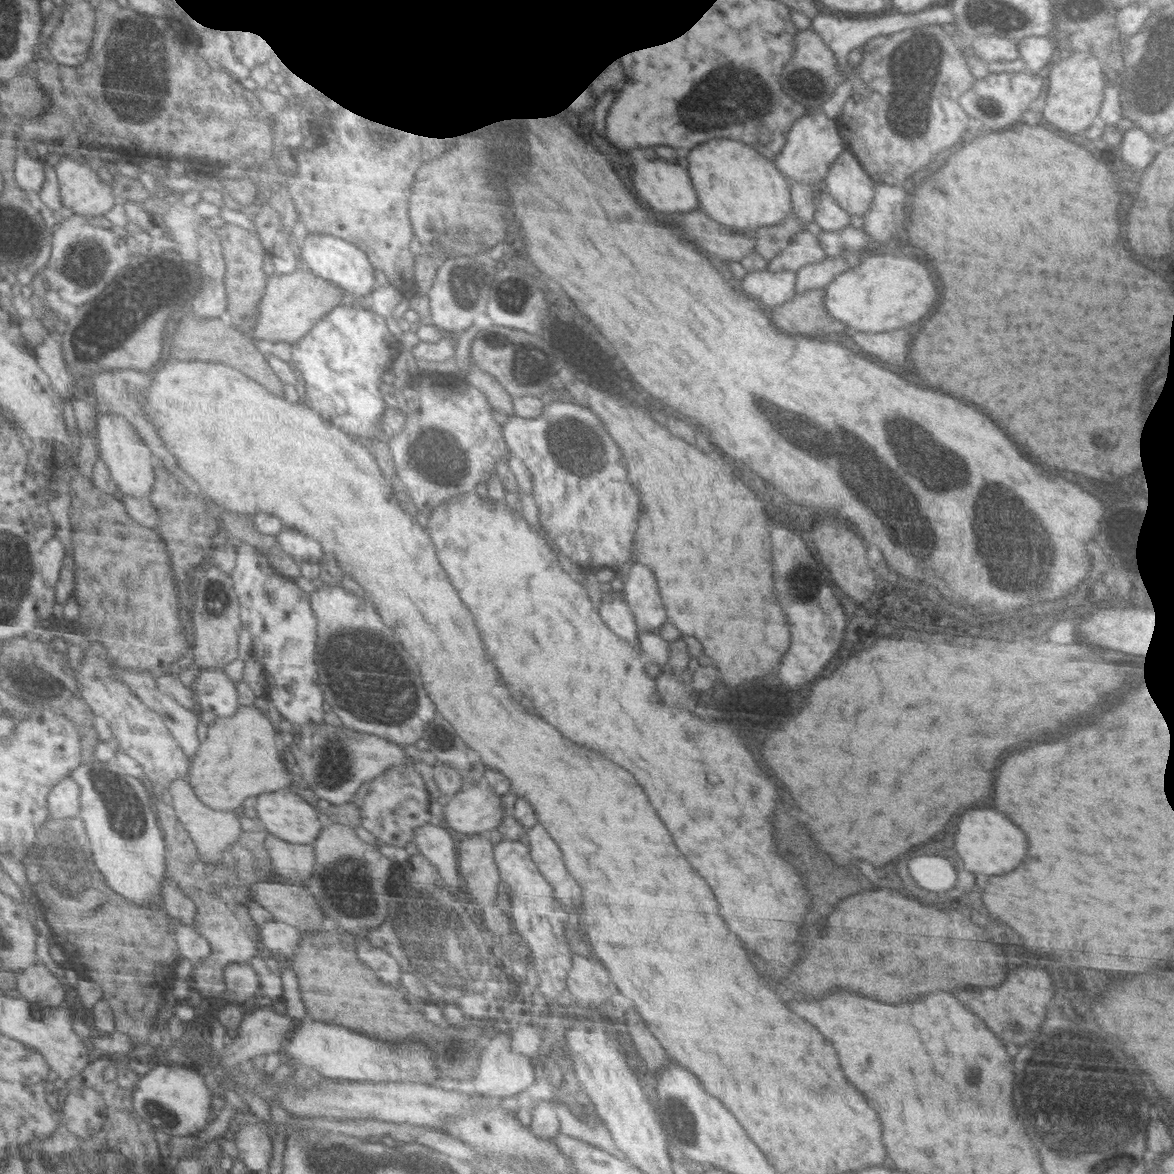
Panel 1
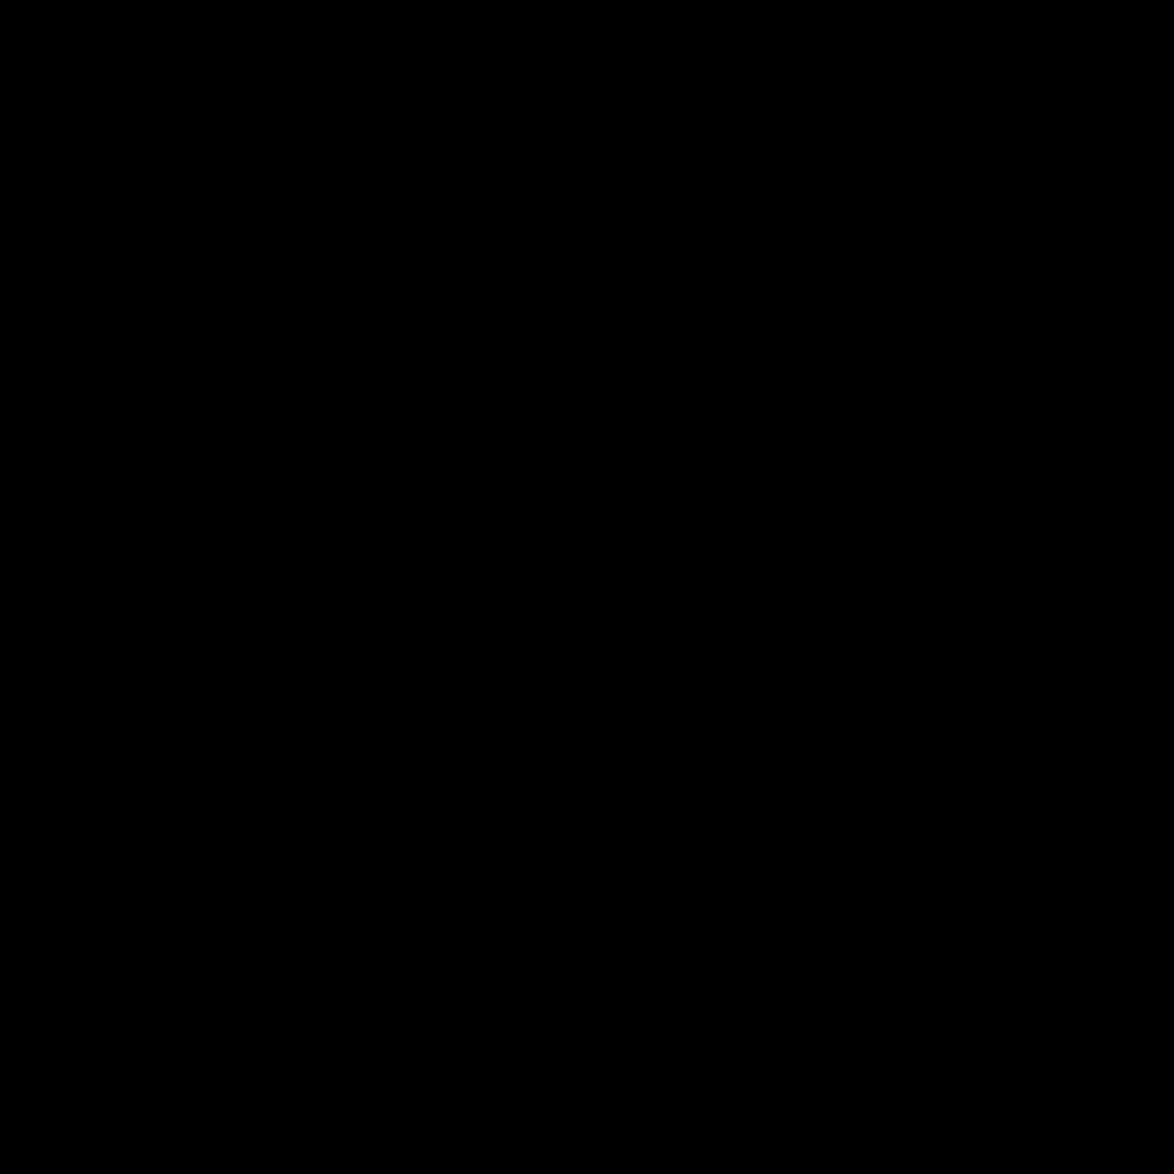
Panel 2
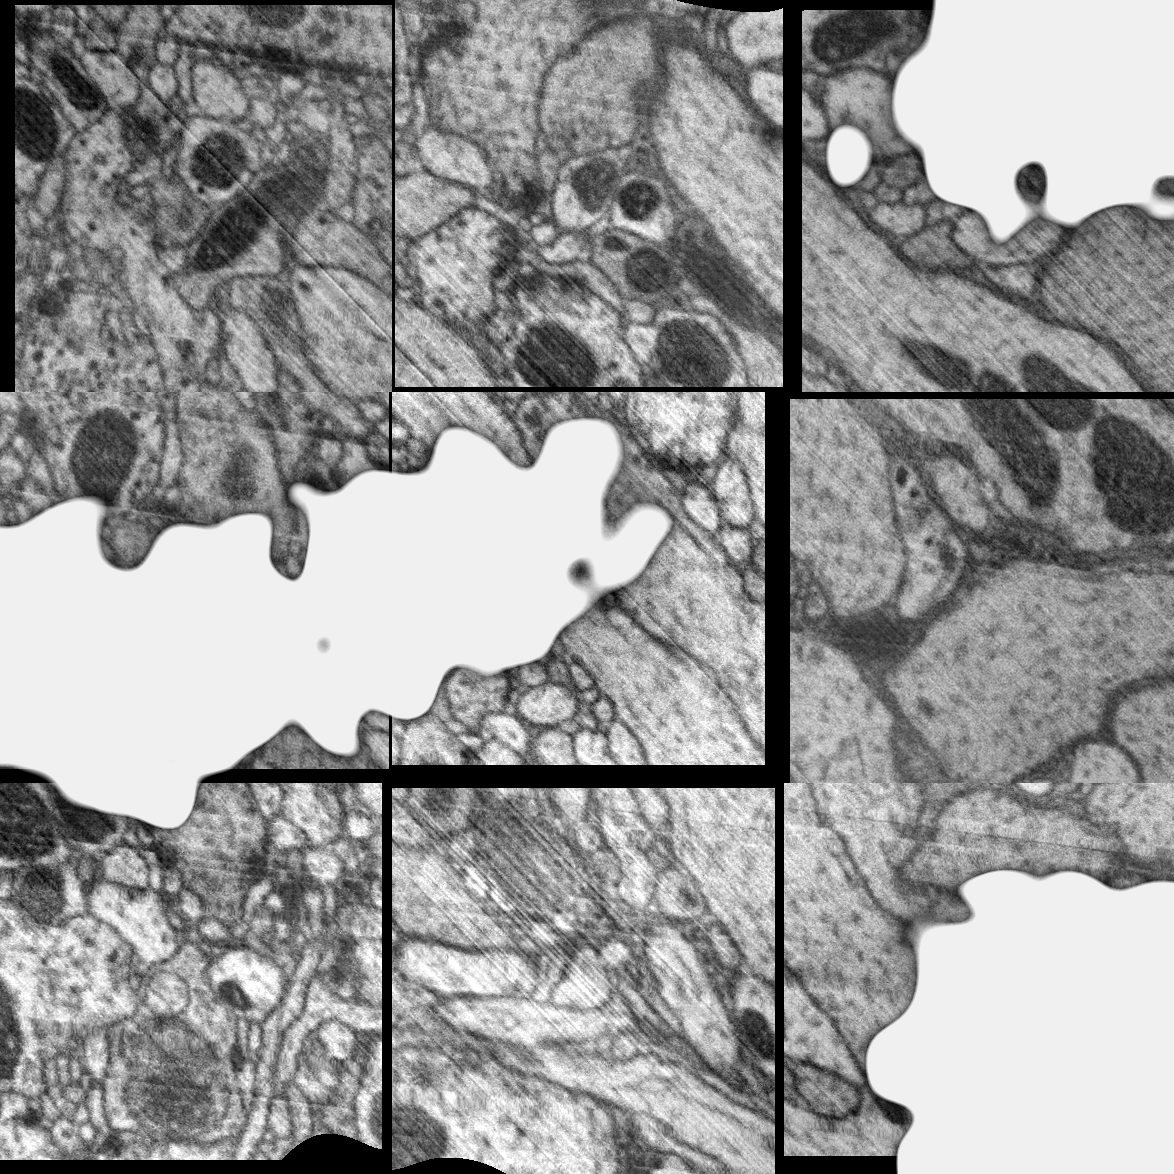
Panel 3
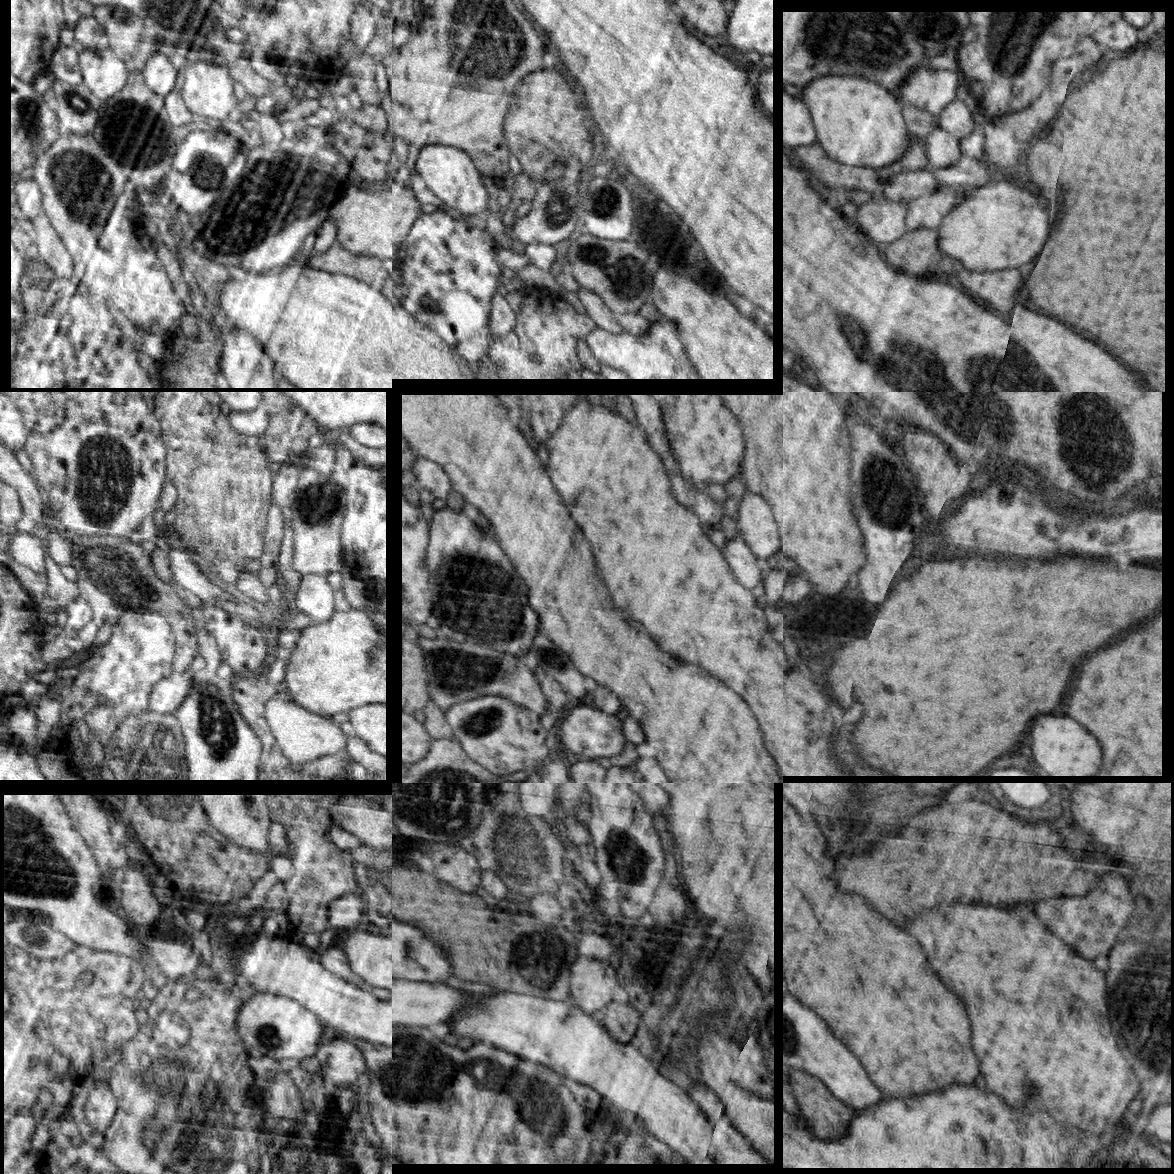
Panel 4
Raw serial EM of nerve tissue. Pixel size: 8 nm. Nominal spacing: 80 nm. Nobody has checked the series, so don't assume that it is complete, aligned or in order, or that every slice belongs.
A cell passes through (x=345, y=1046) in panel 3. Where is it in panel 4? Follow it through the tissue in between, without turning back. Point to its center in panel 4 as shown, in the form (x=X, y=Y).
(x=342, y=1061)

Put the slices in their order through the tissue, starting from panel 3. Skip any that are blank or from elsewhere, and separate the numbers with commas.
3, 1, 4

